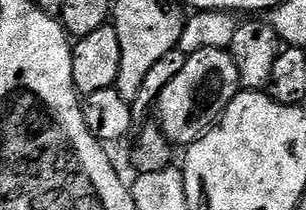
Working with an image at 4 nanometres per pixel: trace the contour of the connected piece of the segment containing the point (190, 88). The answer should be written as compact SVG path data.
M203 48L188 55L175 80L163 88L155 103L156 121L174 147L188 148L198 142L220 120L222 112L242 89L239 68L228 50Z

